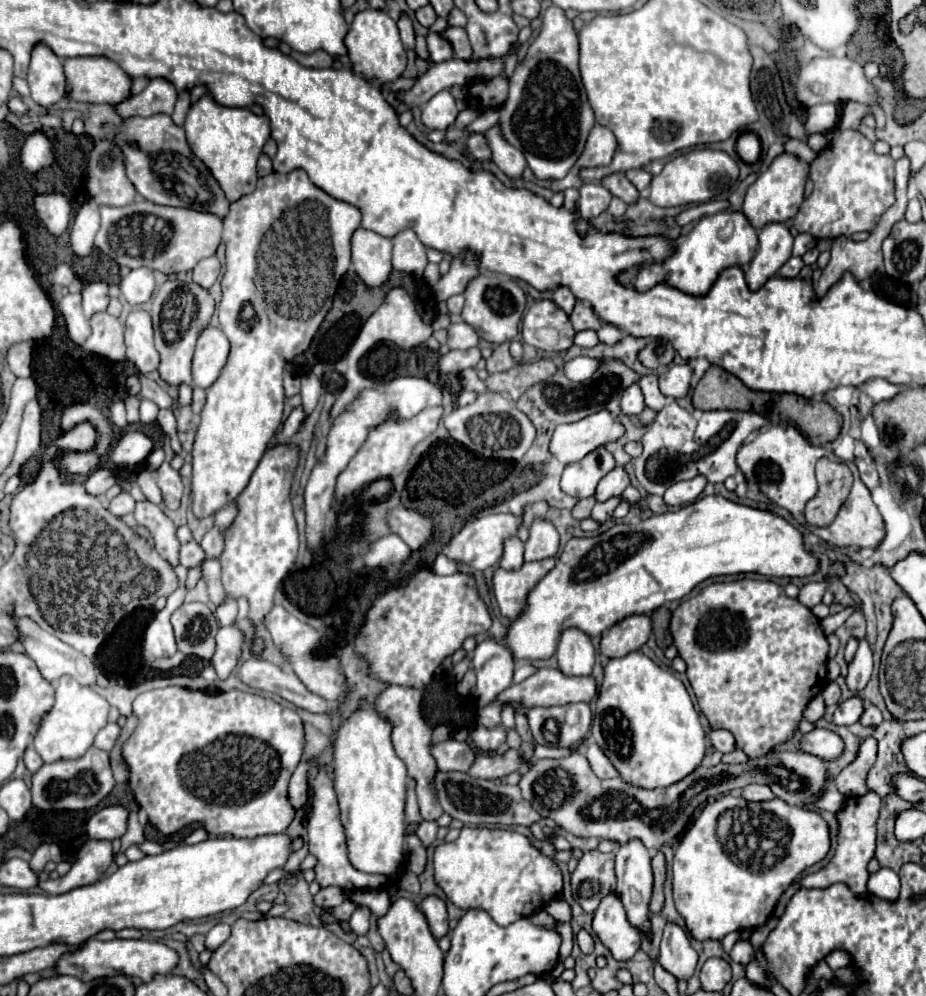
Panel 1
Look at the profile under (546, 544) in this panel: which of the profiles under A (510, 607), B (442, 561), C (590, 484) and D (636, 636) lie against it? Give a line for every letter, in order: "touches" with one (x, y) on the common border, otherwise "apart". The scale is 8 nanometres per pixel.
A: touches (540, 559)
B: apart
C: apart
D: apart

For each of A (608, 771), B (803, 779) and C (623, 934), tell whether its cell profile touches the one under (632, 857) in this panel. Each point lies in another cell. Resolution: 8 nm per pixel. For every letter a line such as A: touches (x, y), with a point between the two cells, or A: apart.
A: apart
B: touches (641, 843)
C: touches (626, 916)

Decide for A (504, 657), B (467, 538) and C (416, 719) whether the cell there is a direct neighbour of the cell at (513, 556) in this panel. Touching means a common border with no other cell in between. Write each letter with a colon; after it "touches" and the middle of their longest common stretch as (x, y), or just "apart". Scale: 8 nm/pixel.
A: apart
B: touches (503, 547)
C: apart

